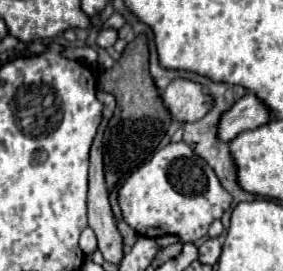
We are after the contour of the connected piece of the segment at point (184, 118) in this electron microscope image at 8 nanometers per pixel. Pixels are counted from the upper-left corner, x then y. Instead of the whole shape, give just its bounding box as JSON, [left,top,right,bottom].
[161,79,213,123]

